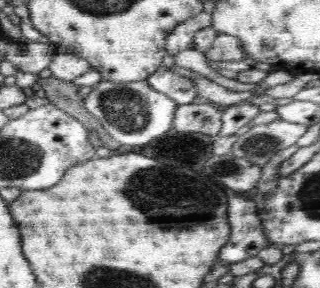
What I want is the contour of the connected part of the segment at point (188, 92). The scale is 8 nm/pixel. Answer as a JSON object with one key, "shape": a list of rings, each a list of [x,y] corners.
{"shape":[[[164,68],[151,74],[147,81],[154,90],[164,93],[178,105],[193,104],[198,101],[198,89],[190,78],[178,75]]]}

